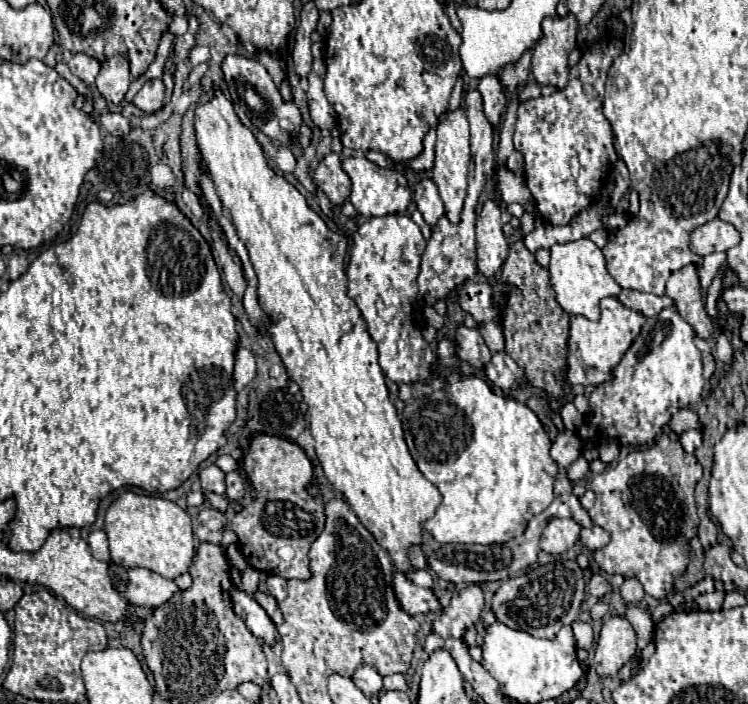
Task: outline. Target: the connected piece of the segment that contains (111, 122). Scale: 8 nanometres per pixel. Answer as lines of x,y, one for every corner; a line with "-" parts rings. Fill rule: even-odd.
100,114
100,126
112,136
124,136
130,132
130,122
122,114

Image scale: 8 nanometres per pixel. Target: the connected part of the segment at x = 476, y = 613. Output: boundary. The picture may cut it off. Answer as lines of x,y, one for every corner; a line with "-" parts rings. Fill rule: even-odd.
470,584
452,596
450,606
444,608
442,616
432,624
432,632
442,638
460,638
468,626
474,626
480,620
482,608
482,588
478,584

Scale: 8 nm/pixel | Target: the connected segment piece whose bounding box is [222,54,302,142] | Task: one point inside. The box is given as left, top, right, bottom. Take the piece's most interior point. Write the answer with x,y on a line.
242,74

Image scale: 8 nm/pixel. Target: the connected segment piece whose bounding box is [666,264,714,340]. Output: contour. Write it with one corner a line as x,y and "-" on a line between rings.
690,264
672,272
666,282
666,296
674,300
678,314
694,328
696,336
702,340
710,340
714,326
704,308
696,266

